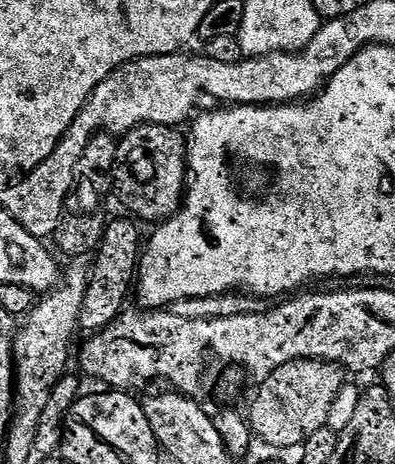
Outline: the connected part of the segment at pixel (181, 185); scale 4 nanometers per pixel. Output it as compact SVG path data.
M139 126L119 139L117 160L112 168L114 194L129 210L125 211L141 223L163 223L180 209L184 201L188 181L188 143L185 135L180 133L171 126Z

